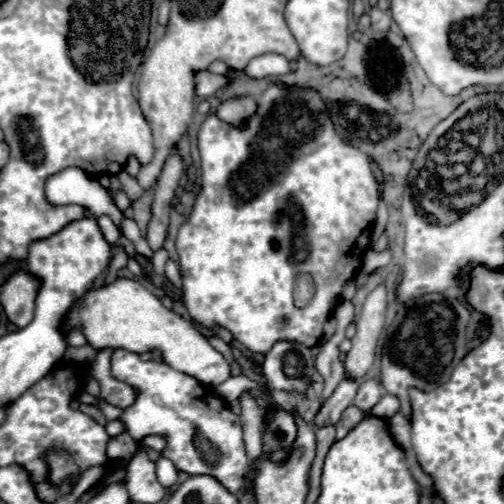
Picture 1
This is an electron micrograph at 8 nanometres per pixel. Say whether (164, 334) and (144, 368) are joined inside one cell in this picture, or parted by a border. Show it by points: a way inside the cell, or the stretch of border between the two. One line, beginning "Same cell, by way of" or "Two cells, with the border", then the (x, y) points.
Two cells, with the border (161, 358), (170, 367), (186, 375), (192, 375), (202, 385), (213, 388)

